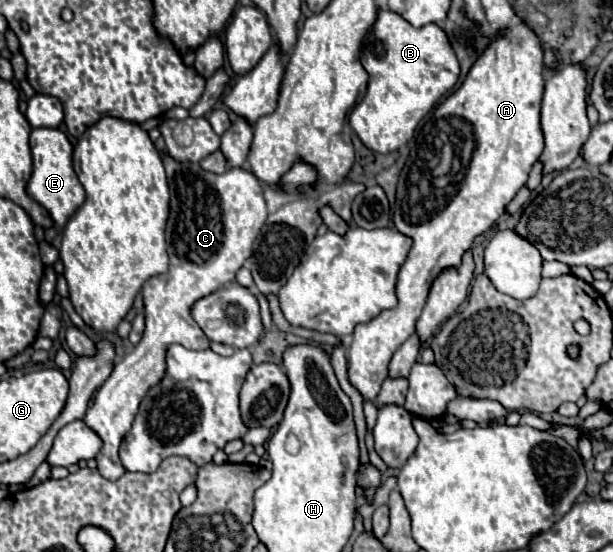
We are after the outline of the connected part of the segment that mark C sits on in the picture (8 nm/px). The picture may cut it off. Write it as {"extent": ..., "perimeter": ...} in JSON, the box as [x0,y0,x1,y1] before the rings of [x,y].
{"extent":[82,156,268,482],"perimeter":[[[170,156],[164,158],[164,166],[172,196],[166,226],[170,270],[166,274],[152,276],[144,284],[142,298],[146,330],[142,340],[114,366],[114,372],[100,386],[94,404],[82,418],[84,424],[104,442],[96,462],[98,472],[110,482],[118,480],[126,472],[120,462],[118,448],[130,432],[144,396],[164,378],[168,348],[172,344],[182,344],[190,350],[210,348],[210,340],[206,340],[206,334],[192,318],[192,306],[200,298],[206,298],[236,280],[236,272],[250,258],[252,242],[268,216],[256,176],[242,168],[232,168],[222,176],[214,176],[210,172],[202,172],[200,164],[178,164],[176,160],[170,160]]]}

